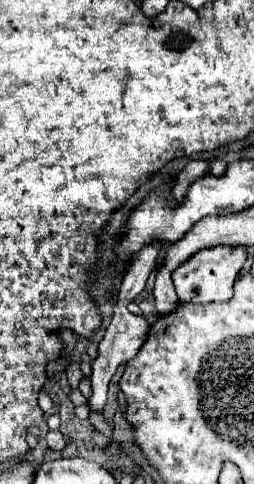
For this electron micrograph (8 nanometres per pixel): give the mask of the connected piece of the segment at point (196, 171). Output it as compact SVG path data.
M191 161L191 163L187 163L187 167L177 175L177 181L189 185L193 179L199 179L201 175L205 175L207 167L209 167L207 161Z

